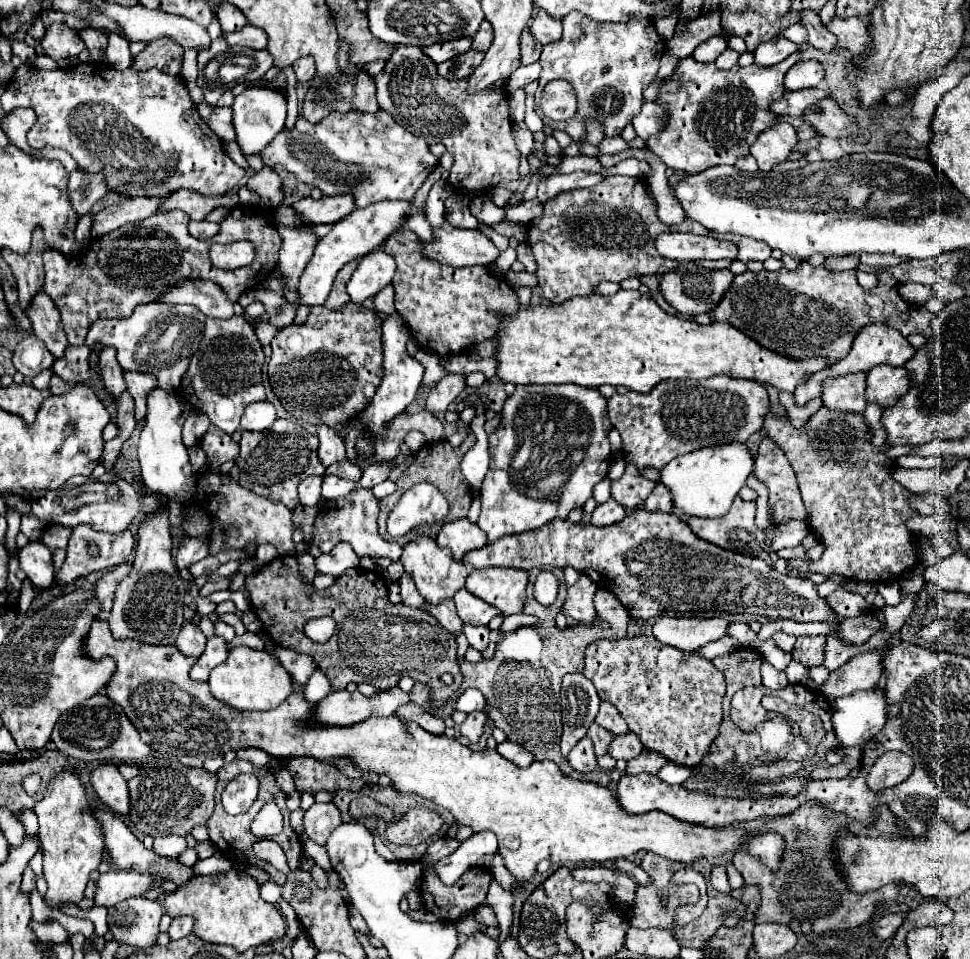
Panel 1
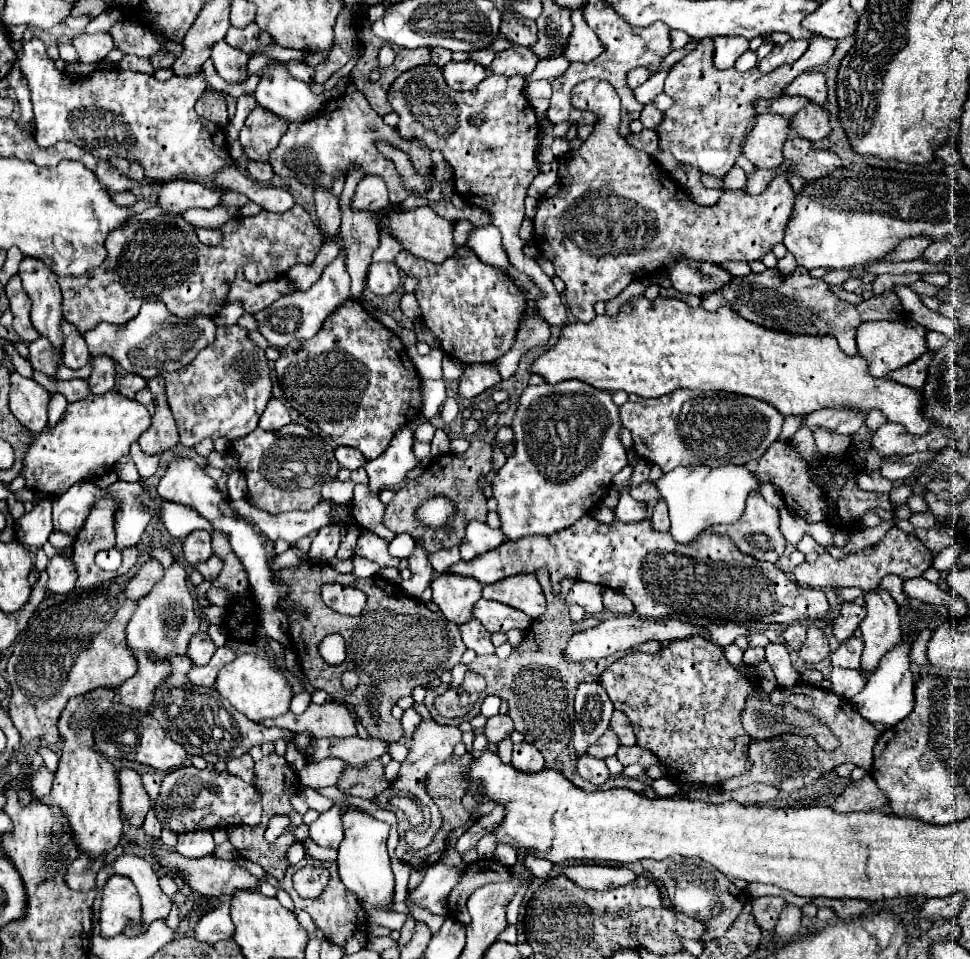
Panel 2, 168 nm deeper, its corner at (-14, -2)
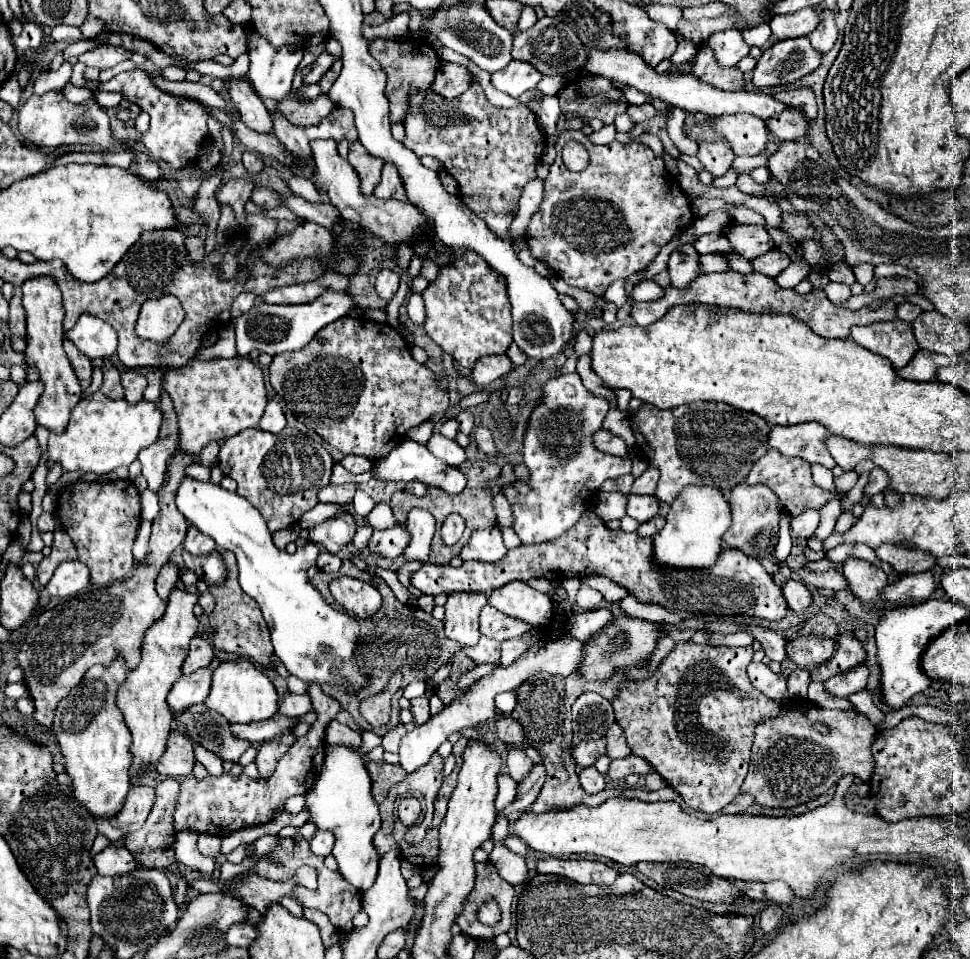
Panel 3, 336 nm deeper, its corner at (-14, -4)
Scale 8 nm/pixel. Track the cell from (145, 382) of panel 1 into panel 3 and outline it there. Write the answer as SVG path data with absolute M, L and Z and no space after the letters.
M160 392L160 410L162 410L162 428L158 440L140 450L138 460L142 462L142 476L148 480L150 490L158 490L162 486L162 476L166 472L168 460L178 450L178 426L176 426L176 412L168 392Z

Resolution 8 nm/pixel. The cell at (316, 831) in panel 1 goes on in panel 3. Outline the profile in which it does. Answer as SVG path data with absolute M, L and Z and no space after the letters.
M318 830L310 840L310 848L318 856L328 856L334 848L334 834L328 830Z

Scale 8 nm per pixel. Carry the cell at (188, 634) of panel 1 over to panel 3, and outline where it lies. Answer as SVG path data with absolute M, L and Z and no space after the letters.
M200 636L192 638L190 652L188 652L188 656L184 660L184 666L182 666L182 674L192 674L192 672L208 666L212 658L214 658L212 646L204 638L200 638Z

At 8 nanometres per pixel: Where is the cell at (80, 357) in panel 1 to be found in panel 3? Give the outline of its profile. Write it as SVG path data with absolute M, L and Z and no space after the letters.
M104 360L102 372L104 372L104 382L102 382L100 392L106 394L106 396L112 398L112 400L122 398L124 392L122 392L122 384L120 384L120 372L116 370L116 366L114 366L110 360Z

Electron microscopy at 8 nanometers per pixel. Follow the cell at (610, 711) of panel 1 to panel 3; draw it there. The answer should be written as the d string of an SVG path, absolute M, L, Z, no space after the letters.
M612 724L608 734L606 734L606 740L608 740L608 756L614 760L614 758L626 758L630 754L630 748L626 744L626 738L624 738L624 732L618 724Z

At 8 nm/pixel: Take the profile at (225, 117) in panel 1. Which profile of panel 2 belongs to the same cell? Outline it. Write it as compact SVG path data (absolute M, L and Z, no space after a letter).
M256 106L240 132L242 150L250 160L266 162L270 150L276 148L286 130L288 124L284 124L284 120L276 120L272 112L264 112L264 108Z

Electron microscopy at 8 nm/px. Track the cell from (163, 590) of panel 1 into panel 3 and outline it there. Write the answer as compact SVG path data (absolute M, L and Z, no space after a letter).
M174 588L168 596L168 606L162 618L158 618L144 634L142 640L142 660L136 670L132 670L124 684L118 690L118 708L124 714L126 726L130 728L132 734L132 766L130 774L138 776L138 772L148 770L150 762L158 760L164 754L168 734L172 730L172 714L168 710L166 696L172 690L174 682L182 676L182 662L188 656L188 646L190 640L198 632L198 620L192 612L198 596L188 594L180 588Z

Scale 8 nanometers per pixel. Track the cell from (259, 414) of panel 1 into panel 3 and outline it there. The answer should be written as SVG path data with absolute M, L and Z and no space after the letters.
M270 400L264 410L264 416L260 420L260 428L268 430L272 434L278 434L284 426L286 426L286 416L284 416L280 404L276 400Z

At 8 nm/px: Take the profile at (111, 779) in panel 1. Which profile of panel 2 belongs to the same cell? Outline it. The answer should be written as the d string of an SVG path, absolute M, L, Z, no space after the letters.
M122 768L120 772L120 808L126 820L134 826L142 826L148 810L150 810L150 798L144 792L140 774L130 768Z

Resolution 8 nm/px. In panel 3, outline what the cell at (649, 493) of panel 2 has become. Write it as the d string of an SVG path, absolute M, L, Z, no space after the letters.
M650 466L650 468L648 468L642 476L638 476L636 482L632 484L632 494L648 494L648 496L654 496L656 482L658 482L658 470Z

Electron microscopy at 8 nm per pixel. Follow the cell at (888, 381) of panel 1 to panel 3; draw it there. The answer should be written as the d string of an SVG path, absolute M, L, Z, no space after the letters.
M918 350L916 356L912 358L912 362L908 362L908 366L900 368L896 374L904 380L930 382L930 380L934 380L936 370L940 366L948 366L952 362L954 362L954 358L948 358L944 354L932 354L928 350Z

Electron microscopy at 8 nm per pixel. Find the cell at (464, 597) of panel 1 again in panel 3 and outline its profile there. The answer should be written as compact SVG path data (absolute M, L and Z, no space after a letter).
M484 606L480 612L480 632L488 638L494 638L498 642L508 638L518 638L526 632L532 632L534 628L530 624L524 624L518 618L512 618L508 614L502 614L500 610L492 606Z

